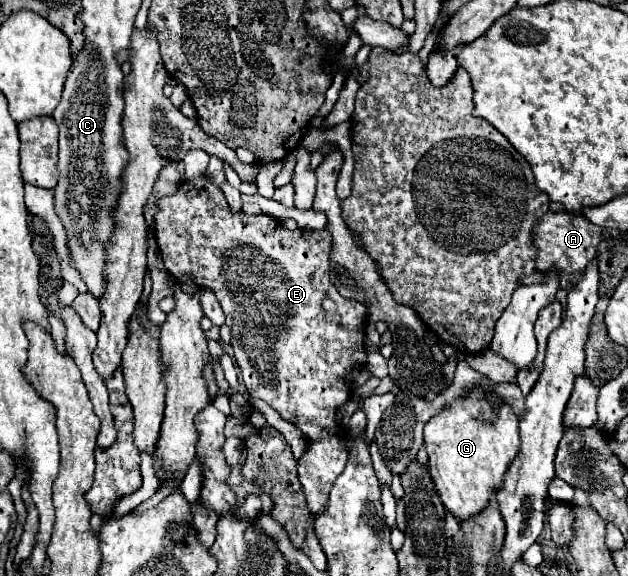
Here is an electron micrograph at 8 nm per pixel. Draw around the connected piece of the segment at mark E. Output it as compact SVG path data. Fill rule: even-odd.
M196 177L196 179L188 179L184 181L176 193L172 195L166 195L164 199L160 199L160 203L156 203L156 219L154 219L154 233L156 233L156 239L158 239L158 247L160 247L160 255L162 255L162 261L164 261L164 267L166 271L178 279L178 281L186 281L188 275L196 281L196 285L200 287L208 287L216 293L224 313L226 313L226 325L230 325L230 331L232 331L232 349L234 349L234 357L236 357L236 363L242 371L242 379L244 379L244 385L248 389L248 393L252 397L258 397L262 401L266 401L274 411L280 413L280 417L288 423L292 423L294 427L298 427L306 437L308 437L308 449L302 453L302 457L298 459L298 475L300 475L300 483L304 487L304 493L306 493L306 503L308 503L308 509L312 509L316 515L322 513L326 507L328 507L328 495L330 495L330 489L336 481L336 477L344 471L346 463L348 463L348 429L344 425L338 423L338 409L350 401L352 397L352 387L348 385L346 381L346 375L350 375L354 369L362 369L366 367L366 317L368 317L368 305L358 301L358 299L344 299L340 297L340 293L336 291L336 287L332 285L330 281L330 253L332 253L332 235L326 231L326 229L320 229L320 231L308 231L308 229L296 229L296 231L288 231L282 227L282 223L270 215L248 215L248 213L232 213L230 207L228 207L228 201L222 193L222 189L212 183L208 177ZM324 297L332 297L338 305L338 311L334 317L328 317L324 311L322 311L322 299Z

